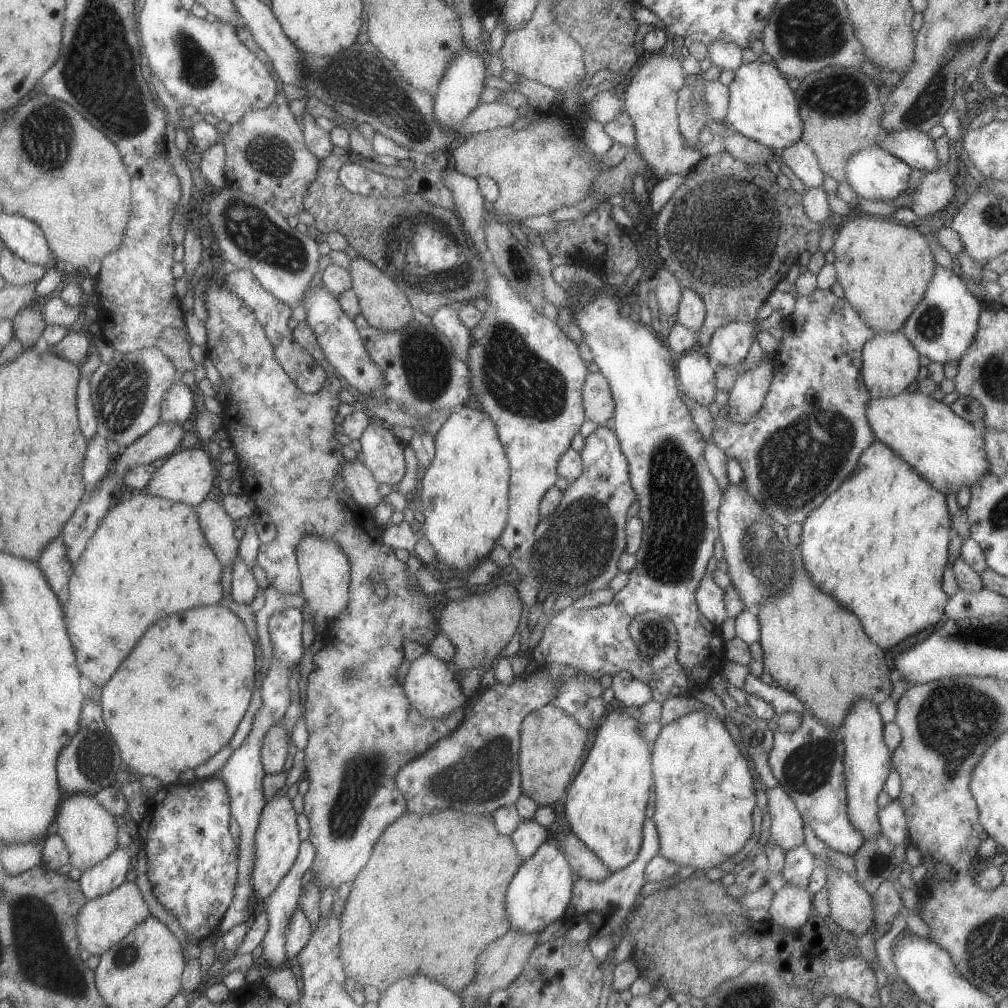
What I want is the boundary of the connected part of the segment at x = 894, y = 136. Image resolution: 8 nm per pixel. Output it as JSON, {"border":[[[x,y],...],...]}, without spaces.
{"border":[[[920,129],[884,131],[879,145],[896,158],[909,164],[912,169],[926,169],[928,173],[938,168],[934,141],[929,133]]]}

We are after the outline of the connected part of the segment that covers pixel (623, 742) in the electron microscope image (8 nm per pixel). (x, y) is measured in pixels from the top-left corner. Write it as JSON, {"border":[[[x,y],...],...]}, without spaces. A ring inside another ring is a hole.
{"border":[[[609,708],[603,723],[595,732],[596,738],[586,762],[575,780],[569,786],[564,806],[564,814],[572,832],[590,849],[611,871],[626,868],[638,858],[643,841],[643,824],[646,820],[646,806],[650,800],[654,784],[653,766],[651,763],[652,746],[639,734],[637,728],[642,725],[627,712]]]}

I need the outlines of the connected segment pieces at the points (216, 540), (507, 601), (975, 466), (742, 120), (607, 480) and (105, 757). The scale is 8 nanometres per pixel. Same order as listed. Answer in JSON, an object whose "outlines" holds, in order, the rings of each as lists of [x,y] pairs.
{"outlines":[[[[206,499],[196,507],[202,532],[220,564],[232,567],[239,556],[239,540],[235,537],[234,519],[220,502]]],[[[503,578],[483,595],[470,595],[466,600],[445,600],[442,614],[436,619],[438,632],[444,633],[455,646],[452,661],[462,673],[471,668],[484,668],[502,654],[518,631],[522,605],[517,583],[507,578]]],[[[915,391],[898,396],[872,399],[866,416],[874,439],[889,446],[938,492],[955,495],[962,487],[982,481],[989,471],[985,451],[985,431],[956,415],[950,405]]],[[[761,61],[742,64],[734,72],[734,81],[729,85],[729,109],[725,123],[745,137],[764,144],[774,151],[781,152],[793,144],[798,144],[803,135],[803,120],[799,113],[795,90],[788,85],[788,78],[778,70],[774,63]]],[[[605,424],[598,425],[591,435],[585,437],[581,457],[582,474],[563,492],[556,510],[541,519],[536,526],[532,566],[540,581],[542,594],[557,592],[559,595],[571,594],[580,597],[592,590],[609,588],[609,582],[620,572],[618,560],[626,546],[626,525],[629,519],[627,512],[630,504],[637,498],[630,480],[629,463],[622,452],[617,434]]],[[[86,697],[78,732],[57,758],[59,785],[65,795],[82,793],[93,796],[100,789],[117,783],[116,774],[124,768],[124,764],[114,742],[111,732],[103,721],[101,705]]]]}

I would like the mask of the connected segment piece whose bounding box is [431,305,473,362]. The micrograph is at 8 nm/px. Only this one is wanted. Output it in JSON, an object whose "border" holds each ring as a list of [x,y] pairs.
{"border":[[[446,305],[431,318],[433,325],[451,342],[456,354],[467,362],[473,338],[471,330],[459,319],[459,312]]]}

